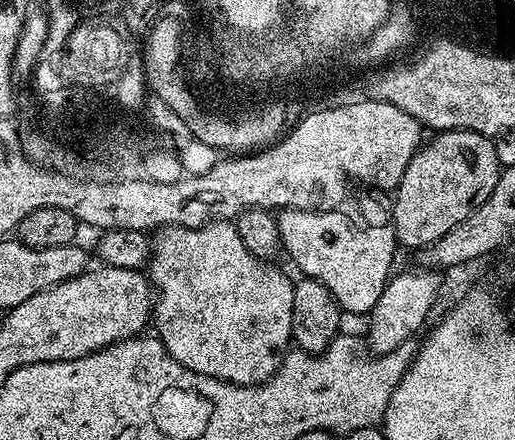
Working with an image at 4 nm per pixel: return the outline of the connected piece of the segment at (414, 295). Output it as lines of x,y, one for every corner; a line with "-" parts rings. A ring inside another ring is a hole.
432,269
415,270
393,274
382,289
382,297
378,297
374,309
367,316
368,343
377,355
385,355
398,349
398,345
415,340
415,335
419,336
429,322
428,314
440,295
440,279
436,276
439,274

